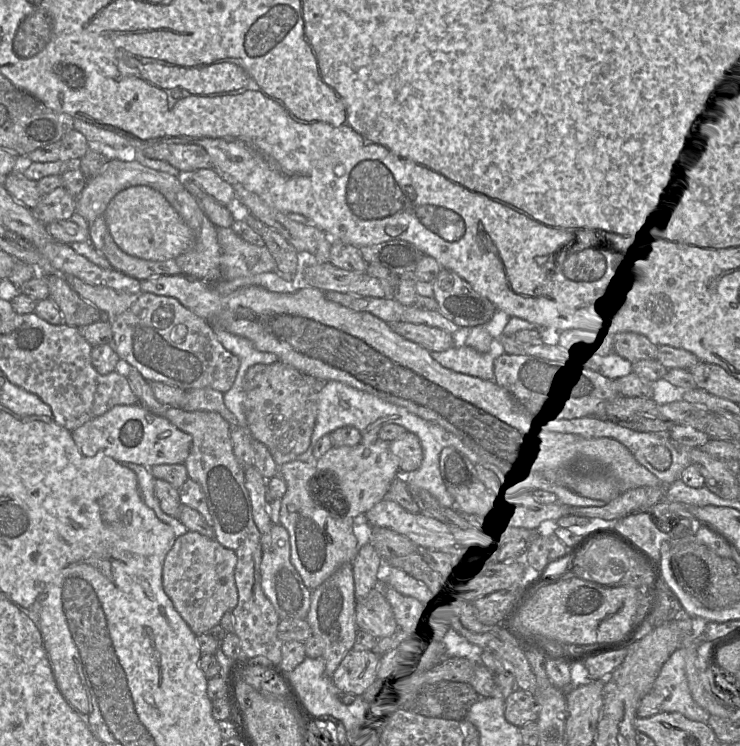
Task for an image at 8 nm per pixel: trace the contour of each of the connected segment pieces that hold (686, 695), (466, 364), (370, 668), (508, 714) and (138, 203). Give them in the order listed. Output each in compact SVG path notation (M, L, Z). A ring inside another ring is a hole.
M680 647L661 667L652 690L664 699L660 712L679 712L690 720L707 723L710 714L694 701L688 687L684 650Z
M498 344L498 348L494 347L487 353L478 352L468 346L453 346L442 352L430 352L432 358L445 368L482 380L493 381L494 360L503 353L505 352L500 344Z
M351 649L331 679L343 692L363 694L379 675L379 655L373 650Z
M515 689L504 699L505 719L521 728L529 722L538 719L538 704L534 695L519 689Z
M132 186L116 194L106 208L105 220L118 247L141 259L175 259L195 245L191 228L160 192L148 186Z

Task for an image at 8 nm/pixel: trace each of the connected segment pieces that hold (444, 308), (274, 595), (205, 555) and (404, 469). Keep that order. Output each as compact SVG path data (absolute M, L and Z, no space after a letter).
M442 268L431 283L434 292L433 298L438 304L438 311L459 327L484 325L491 320L497 310L490 300L477 293L467 281L451 270Z
M274 524L268 534L261 537L261 586L264 594L281 619L306 619L311 603L311 590L307 588L291 562L291 543L288 531L281 524Z
M187 531L175 539L163 563L162 586L174 608L194 634L206 633L219 625L223 615L236 607L236 564L237 556L233 550L198 532Z
M407 431L389 442L389 449L398 461L400 473L411 474L421 465L423 449L416 434Z

